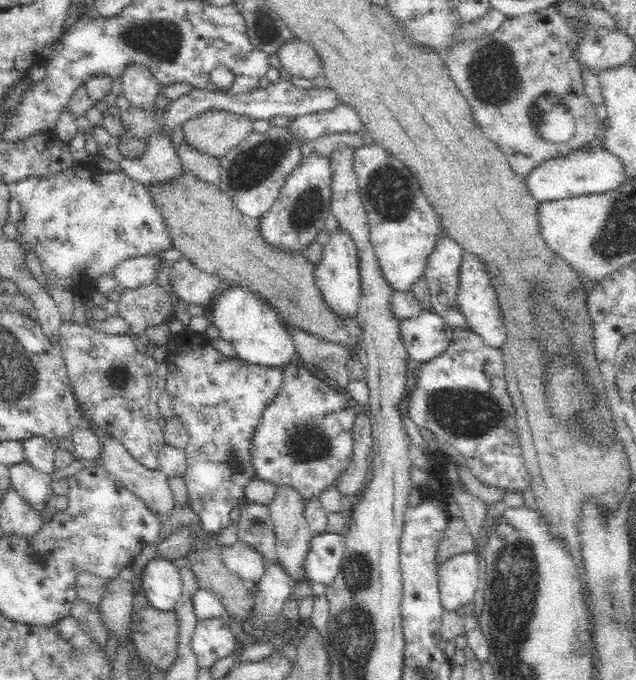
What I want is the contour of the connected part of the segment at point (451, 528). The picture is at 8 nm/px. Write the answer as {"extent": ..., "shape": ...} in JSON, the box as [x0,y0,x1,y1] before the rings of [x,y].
{"extent":[438,511,475,563],"shape":[[[456,511],[451,515],[445,536],[439,544],[438,563],[453,554],[475,550],[472,530],[468,528],[466,520]]]}

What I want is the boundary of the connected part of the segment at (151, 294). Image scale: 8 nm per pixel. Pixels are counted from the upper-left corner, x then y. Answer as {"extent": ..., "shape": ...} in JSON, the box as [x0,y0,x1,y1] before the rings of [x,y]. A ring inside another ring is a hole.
{"extent":[117,282,172,337],"shape":[[[156,282],[121,294],[117,302],[117,313],[136,337],[142,336],[147,327],[165,322],[172,310],[171,296]]]}

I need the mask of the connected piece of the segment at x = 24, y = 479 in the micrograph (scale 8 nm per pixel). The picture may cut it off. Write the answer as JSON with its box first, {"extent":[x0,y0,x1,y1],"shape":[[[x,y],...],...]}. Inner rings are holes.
{"extent":[9,461,56,514],"shape":[[[22,461],[9,468],[11,487],[26,504],[38,514],[44,512],[47,502],[52,502],[56,496],[52,492],[53,476],[43,473]]]}

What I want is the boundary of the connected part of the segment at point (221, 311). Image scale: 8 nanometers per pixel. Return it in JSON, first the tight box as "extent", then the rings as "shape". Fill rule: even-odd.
{"extent":[210,284,297,368],"shape":[[[226,284],[220,298],[210,308],[214,317],[212,324],[220,331],[220,338],[232,344],[239,359],[270,368],[281,368],[297,360],[297,350],[289,336],[288,326],[258,295],[238,285]]]}

